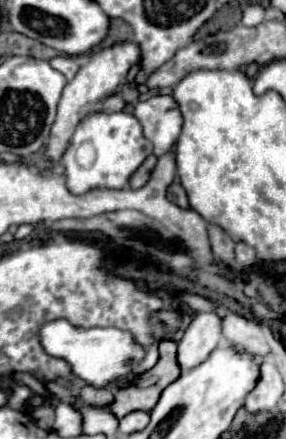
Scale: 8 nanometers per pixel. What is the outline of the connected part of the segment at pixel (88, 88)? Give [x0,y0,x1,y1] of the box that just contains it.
[46,42,140,162]

